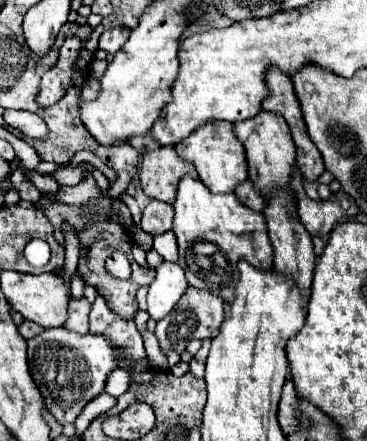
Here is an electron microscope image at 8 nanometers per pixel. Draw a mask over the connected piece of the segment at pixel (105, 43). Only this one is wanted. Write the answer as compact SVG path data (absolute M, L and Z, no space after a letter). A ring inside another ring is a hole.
M112 27L112 29L108 29L108 31L104 31L100 35L100 49L104 49L104 51L114 55L126 43L128 37L130 37L130 29L126 29L126 27Z

